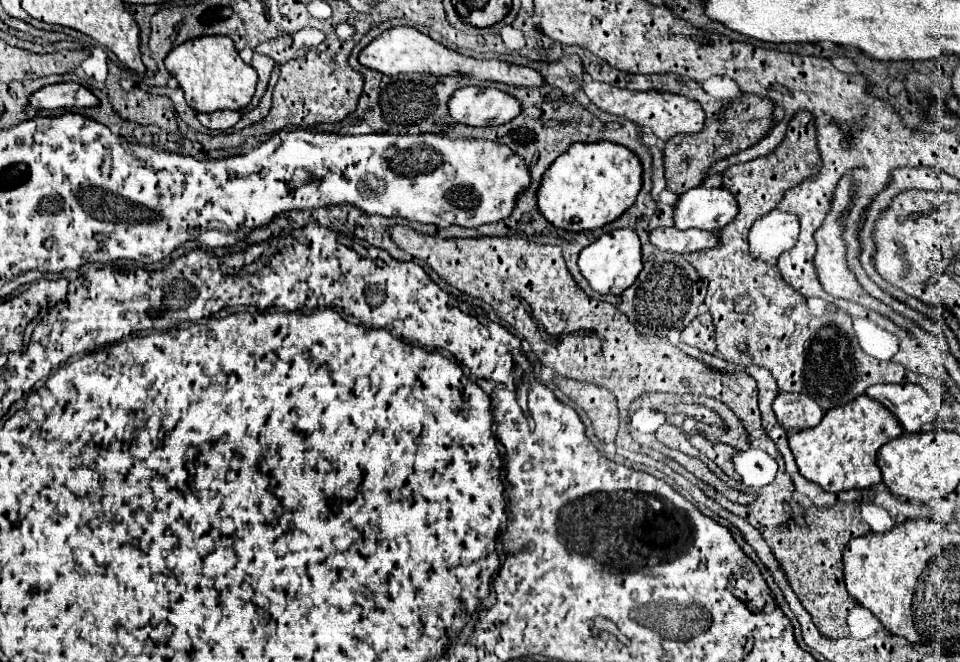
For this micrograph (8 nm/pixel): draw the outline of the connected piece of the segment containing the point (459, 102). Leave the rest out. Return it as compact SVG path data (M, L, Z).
M460 88L448 100L454 122L466 126L500 126L520 114L520 104L496 88Z

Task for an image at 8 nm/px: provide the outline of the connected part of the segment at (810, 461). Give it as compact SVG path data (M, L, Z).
M860 396L842 408L832 408L824 414L816 428L790 434L790 450L796 458L800 474L824 488L826 492L864 490L882 482L880 468L876 466L876 452L886 442L898 438L902 428L898 420L884 410L876 400Z

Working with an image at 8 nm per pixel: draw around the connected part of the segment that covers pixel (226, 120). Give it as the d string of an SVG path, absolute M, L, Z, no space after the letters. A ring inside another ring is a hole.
M216 110L212 114L198 114L198 120L210 130L228 130L240 120L240 114L234 110Z

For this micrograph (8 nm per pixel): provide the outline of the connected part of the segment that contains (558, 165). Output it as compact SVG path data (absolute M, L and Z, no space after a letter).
M572 144L556 162L544 172L538 188L538 210L560 230L582 232L602 228L620 218L634 202L642 186L640 160L620 144Z

